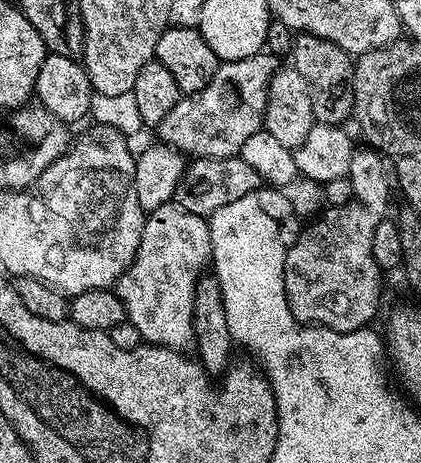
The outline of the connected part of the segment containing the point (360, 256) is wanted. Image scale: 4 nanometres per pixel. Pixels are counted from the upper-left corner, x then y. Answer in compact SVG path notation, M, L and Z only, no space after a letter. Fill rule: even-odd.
M362 145L357 148L352 157L352 165L350 166L349 179L352 181L352 201L348 201L348 205L340 205L339 207L326 207L313 221L307 222L302 228L300 238L296 240L296 245L287 247L286 260L284 261L284 289L286 290L286 299L290 303L292 313L299 319L301 323L308 323L316 327L327 327L333 331L359 331L362 327L370 327L373 319L378 315L378 306L382 303L382 278L383 272L376 265L376 257L372 255L372 237L376 234L376 225L380 225L380 221L388 218L386 211L390 207L390 187L392 191L392 179L388 174L388 163L375 148L369 145Z

